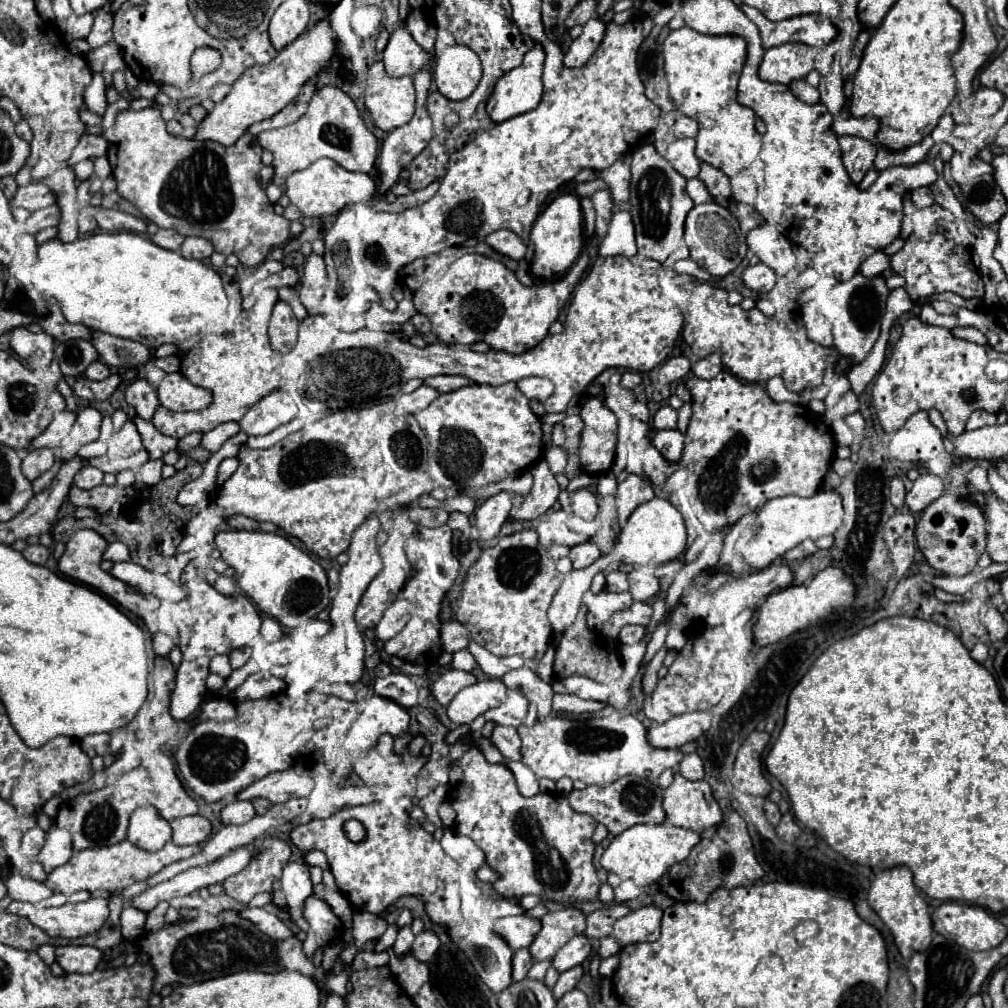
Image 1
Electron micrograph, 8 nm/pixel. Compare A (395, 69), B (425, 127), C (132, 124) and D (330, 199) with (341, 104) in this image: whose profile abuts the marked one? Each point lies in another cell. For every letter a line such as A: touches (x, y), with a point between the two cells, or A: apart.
A: apart
B: touches (377, 155)
C: touches (258, 143)
D: touches (314, 162)

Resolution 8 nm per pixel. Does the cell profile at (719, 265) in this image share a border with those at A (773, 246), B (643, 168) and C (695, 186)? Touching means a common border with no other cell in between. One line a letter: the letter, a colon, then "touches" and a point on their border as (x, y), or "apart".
A: touches (746, 244)
B: touches (685, 222)
C: touches (703, 202)

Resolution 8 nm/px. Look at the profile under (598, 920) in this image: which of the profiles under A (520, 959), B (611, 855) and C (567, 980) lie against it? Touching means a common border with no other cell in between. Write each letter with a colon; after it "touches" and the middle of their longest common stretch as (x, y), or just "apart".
A: apart
B: apart
C: apart

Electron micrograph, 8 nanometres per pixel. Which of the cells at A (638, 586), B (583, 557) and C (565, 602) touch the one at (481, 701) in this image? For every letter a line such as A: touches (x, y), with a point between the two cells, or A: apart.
A: apart
B: apart
C: apart

